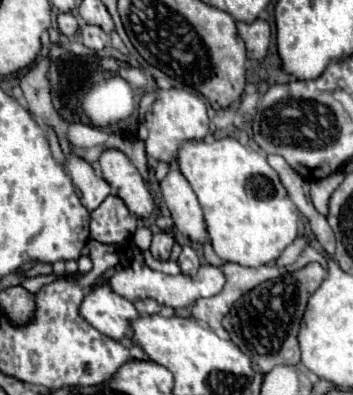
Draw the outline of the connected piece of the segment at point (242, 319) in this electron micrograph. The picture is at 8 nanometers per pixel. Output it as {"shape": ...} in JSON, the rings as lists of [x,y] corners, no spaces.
{"shape":[[[308,264],[302,270],[284,274],[276,280],[268,280],[256,286],[232,306],[222,326],[230,334],[230,340],[252,360],[252,368],[256,368],[256,372],[266,374],[274,366],[300,362],[300,348],[296,340],[300,318],[310,298],[308,294],[312,294],[320,286],[324,276],[326,270],[320,264]]]}

